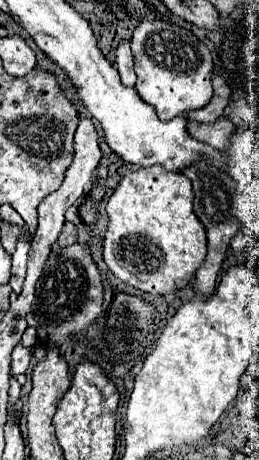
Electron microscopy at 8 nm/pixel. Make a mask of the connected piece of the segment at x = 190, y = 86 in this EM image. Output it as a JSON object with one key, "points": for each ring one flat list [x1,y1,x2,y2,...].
{"points":[[141,21,133,31,131,51,135,55,135,73,137,73,135,89,137,89,139,97,145,103,153,105,159,119,167,121,167,119,183,115,191,109,205,107,205,103,211,99,211,95,213,95,213,87,211,87,211,71,213,71,211,53,205,47,205,43,201,43,189,29,179,27,175,23,169,23,169,21]]}

